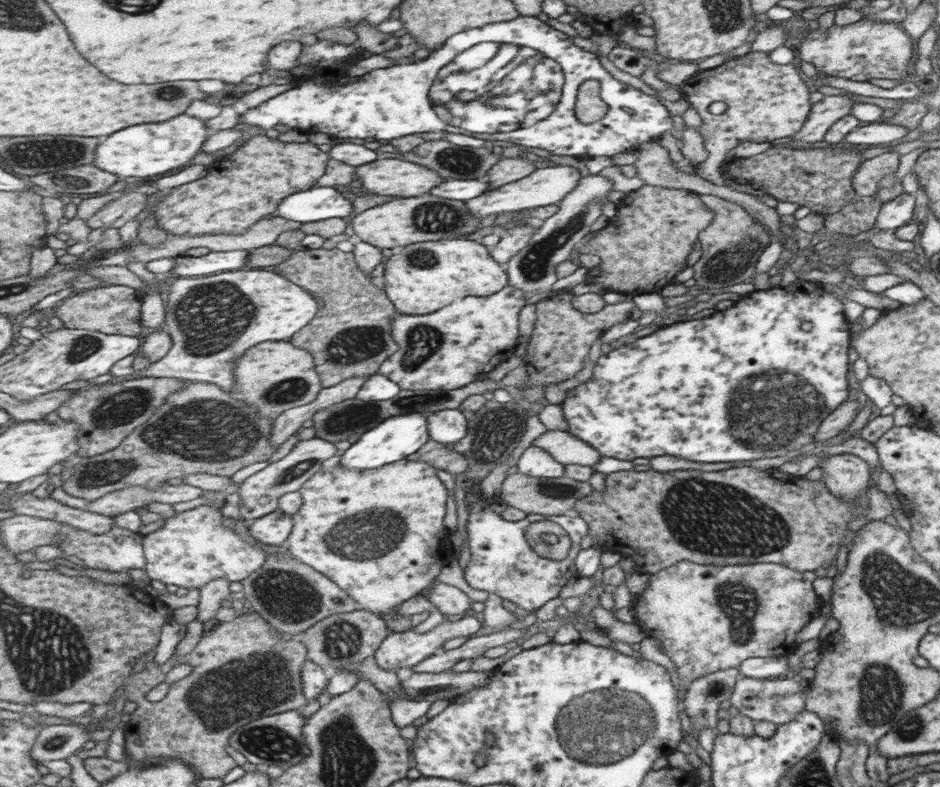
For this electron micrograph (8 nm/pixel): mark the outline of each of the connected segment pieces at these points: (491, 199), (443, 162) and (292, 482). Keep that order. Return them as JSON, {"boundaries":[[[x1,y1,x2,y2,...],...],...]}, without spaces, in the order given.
{"boundaries":[[[553,164,550,167,536,168,531,174,519,180,508,182,497,188,487,189,483,194,479,194,477,198,471,198,464,201,464,203,469,207,469,211,481,216,481,218,488,214,497,215,537,208,537,206,547,206,547,204,556,204,565,194,569,194,577,186,579,178,577,168]],[[436,140,423,141,419,146,415,146,413,150,409,150,409,152,397,152,389,143,381,144,375,151,379,154,389,152,391,158,399,158,401,156,404,161,425,165,425,167,437,172,441,177,453,180,481,180,486,176,487,170,500,159,487,148,461,148,461,146,449,146,447,148,445,142]],[[320,436,297,442,288,456,277,460,275,463,269,463,263,470,257,471,241,483,238,493,241,518,253,522,255,519,275,512,280,508,281,496,300,491,305,482,322,469,323,462,333,458,337,452,339,450,334,443,323,440]]]}

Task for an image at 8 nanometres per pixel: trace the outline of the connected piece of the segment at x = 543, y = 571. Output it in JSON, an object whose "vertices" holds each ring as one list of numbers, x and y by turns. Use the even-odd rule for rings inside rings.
{"vertices":[[472,485,465,492,465,508,468,512,468,521,466,524,468,539,467,548,469,548,469,561,463,568,463,578,469,585,469,588,475,590,484,590,493,592,499,599,507,600,523,610,533,611,539,606,543,606,549,601,549,598,555,598,561,590,561,586,575,574,573,570,573,561,579,551,579,540,583,534,587,534,585,521,568,513,559,516,525,516,517,522,507,522,495,512,491,512,493,499,483,497,479,491,478,485],[535,519,547,520,565,528,565,532,570,540,570,550,563,559,551,561,548,558,539,556,531,548,527,540,527,528]]}

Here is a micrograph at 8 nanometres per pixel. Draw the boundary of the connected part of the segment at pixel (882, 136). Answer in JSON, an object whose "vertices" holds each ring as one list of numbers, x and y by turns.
{"vertices":[[868,123,861,128,851,130,843,140,848,145,855,145,857,147,866,146,885,146,893,141,903,140,910,135,905,128,901,126,894,126,883,123]]}

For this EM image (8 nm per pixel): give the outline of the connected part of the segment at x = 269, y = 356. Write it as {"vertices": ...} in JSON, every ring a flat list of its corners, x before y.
{"vertices":[[291,342,261,344,261,348,253,348,253,352,249,352,241,364,234,366,237,366,237,392,231,394,257,406,261,415,273,420,291,408,314,402,324,388,321,376,315,370,313,356]]}

